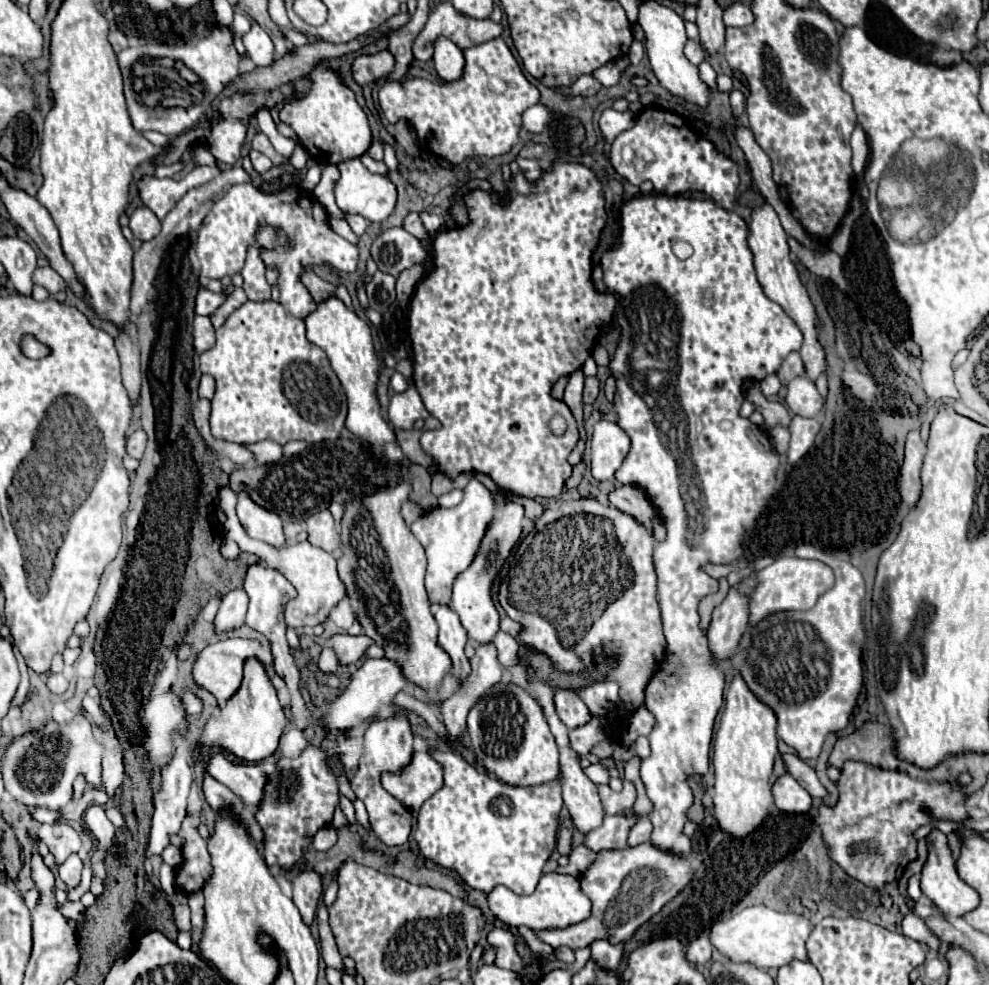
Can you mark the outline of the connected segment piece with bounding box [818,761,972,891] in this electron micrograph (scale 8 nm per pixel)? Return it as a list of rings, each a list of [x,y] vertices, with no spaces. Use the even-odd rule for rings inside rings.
[[[846,761],[840,769],[840,779],[836,783],[840,795],[834,807],[826,807],[820,805],[818,809],[818,827],[822,831],[822,839],[828,847],[828,855],[834,863],[838,863],[850,877],[858,879],[860,883],[864,883],[870,889],[880,891],[884,885],[888,883],[896,883],[902,873],[904,867],[912,861],[916,861],[918,857],[918,839],[914,837],[916,829],[932,823],[932,821],[966,821],[970,819],[968,809],[966,809],[966,791],[964,787],[968,787],[972,783],[972,775],[968,771],[964,771],[954,783],[922,783],[918,779],[912,779],[908,773],[902,771],[890,771],[890,769],[882,769],[882,767],[874,767],[868,763],[858,763],[858,761]]]

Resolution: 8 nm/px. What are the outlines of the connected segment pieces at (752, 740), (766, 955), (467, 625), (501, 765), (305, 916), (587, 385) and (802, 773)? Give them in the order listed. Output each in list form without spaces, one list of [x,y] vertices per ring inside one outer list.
[[[736,675],[728,695],[720,729],[714,739],[714,787],[712,787],[712,817],[724,835],[746,837],[754,833],[768,817],[774,801],[770,793],[770,775],[776,749],[776,719],[774,713],[754,699],[754,693]]]
[[[764,905],[758,907],[746,907],[744,911],[728,917],[718,919],[710,927],[710,943],[720,951],[722,957],[734,961],[734,963],[750,963],[758,969],[770,969],[770,967],[782,967],[790,963],[794,957],[806,961],[806,939],[810,935],[810,921],[806,921],[804,915],[796,913],[778,913],[774,909],[768,909]]]
[[[506,503],[502,507],[498,507],[494,521],[490,523],[482,543],[480,543],[480,551],[474,557],[474,563],[462,573],[458,575],[458,579],[454,581],[454,593],[452,593],[452,609],[458,613],[462,627],[468,631],[468,637],[480,645],[486,645],[494,639],[494,635],[498,633],[498,611],[490,599],[490,587],[492,587],[492,579],[496,577],[498,569],[504,565],[506,557],[510,555],[514,543],[518,541],[520,533],[522,533],[522,519],[524,519],[524,507],[518,503]]]
[[[494,685],[468,715],[468,735],[476,755],[476,765],[494,773],[514,787],[536,787],[558,777],[558,747],[540,705],[518,685]]]
[[[302,871],[294,879],[294,903],[302,915],[302,921],[306,925],[312,925],[316,917],[316,909],[322,897],[322,883],[314,871]]]
[[[586,377],[586,381],[584,381],[584,403],[592,405],[598,397],[598,391],[600,391],[598,379],[596,377]]]
[[[782,753],[782,761],[784,761],[788,773],[790,773],[812,797],[824,797],[824,795],[826,795],[826,789],[822,787],[822,783],[818,781],[814,769],[812,769],[806,761],[798,759],[798,757],[792,755],[792,753]]]

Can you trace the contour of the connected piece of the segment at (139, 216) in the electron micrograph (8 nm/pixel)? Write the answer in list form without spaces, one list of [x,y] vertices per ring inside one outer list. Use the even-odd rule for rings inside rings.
[[[138,207],[130,215],[130,229],[132,229],[136,239],[150,241],[160,231],[160,219],[148,207]]]

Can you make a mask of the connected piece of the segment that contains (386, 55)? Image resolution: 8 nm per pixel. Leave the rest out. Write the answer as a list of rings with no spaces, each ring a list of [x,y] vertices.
[[[384,49],[384,51],[378,51],[374,55],[356,57],[352,63],[352,75],[354,75],[354,81],[360,87],[364,87],[372,81],[388,77],[392,73],[394,65],[396,65],[394,55],[388,49]]]

